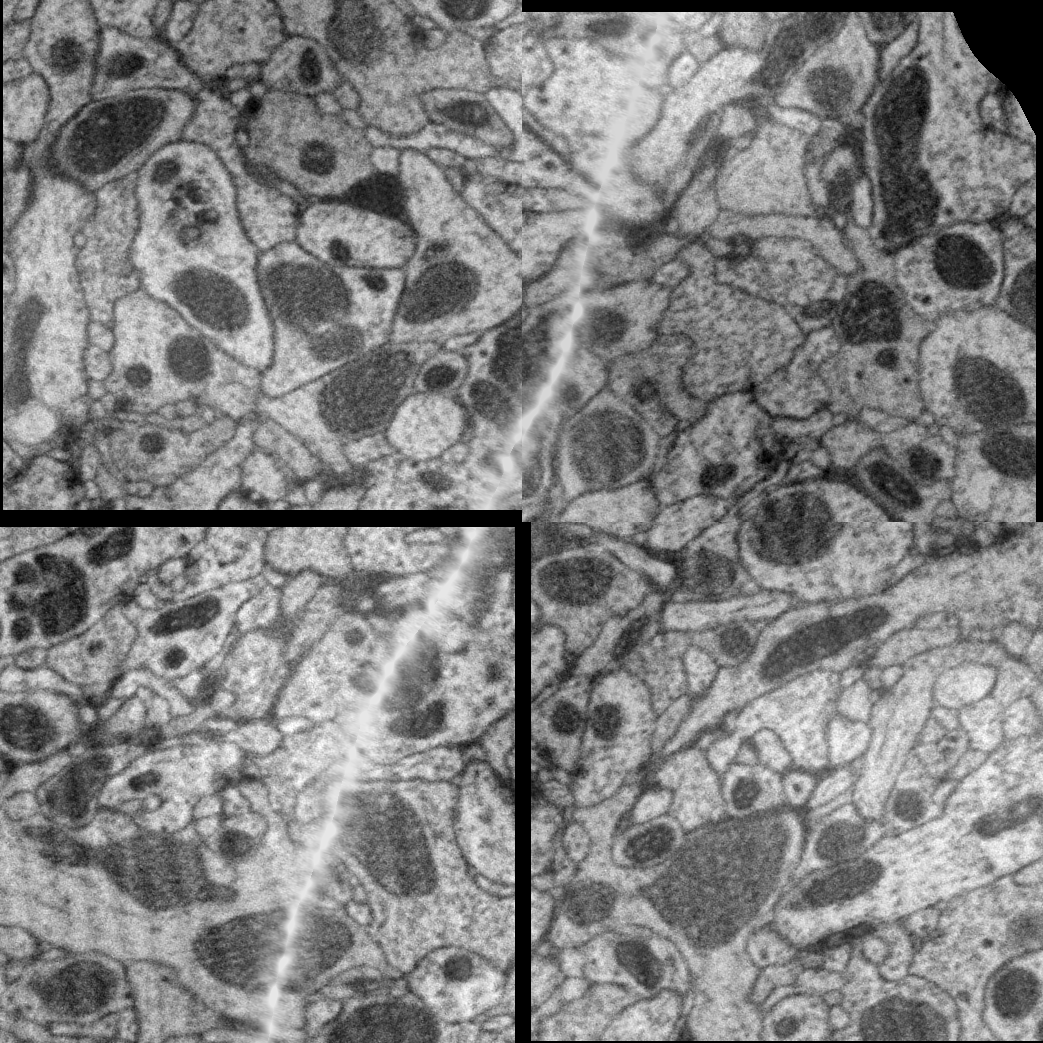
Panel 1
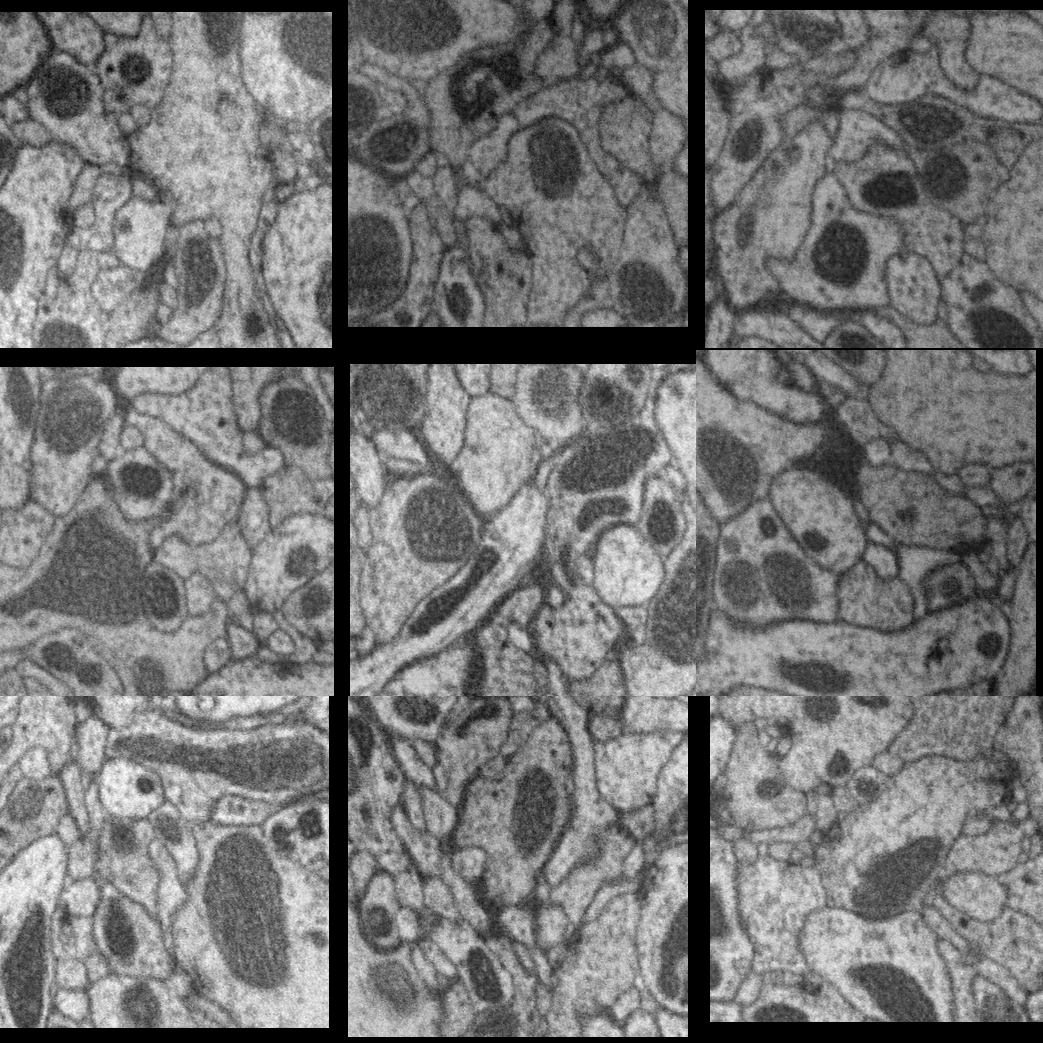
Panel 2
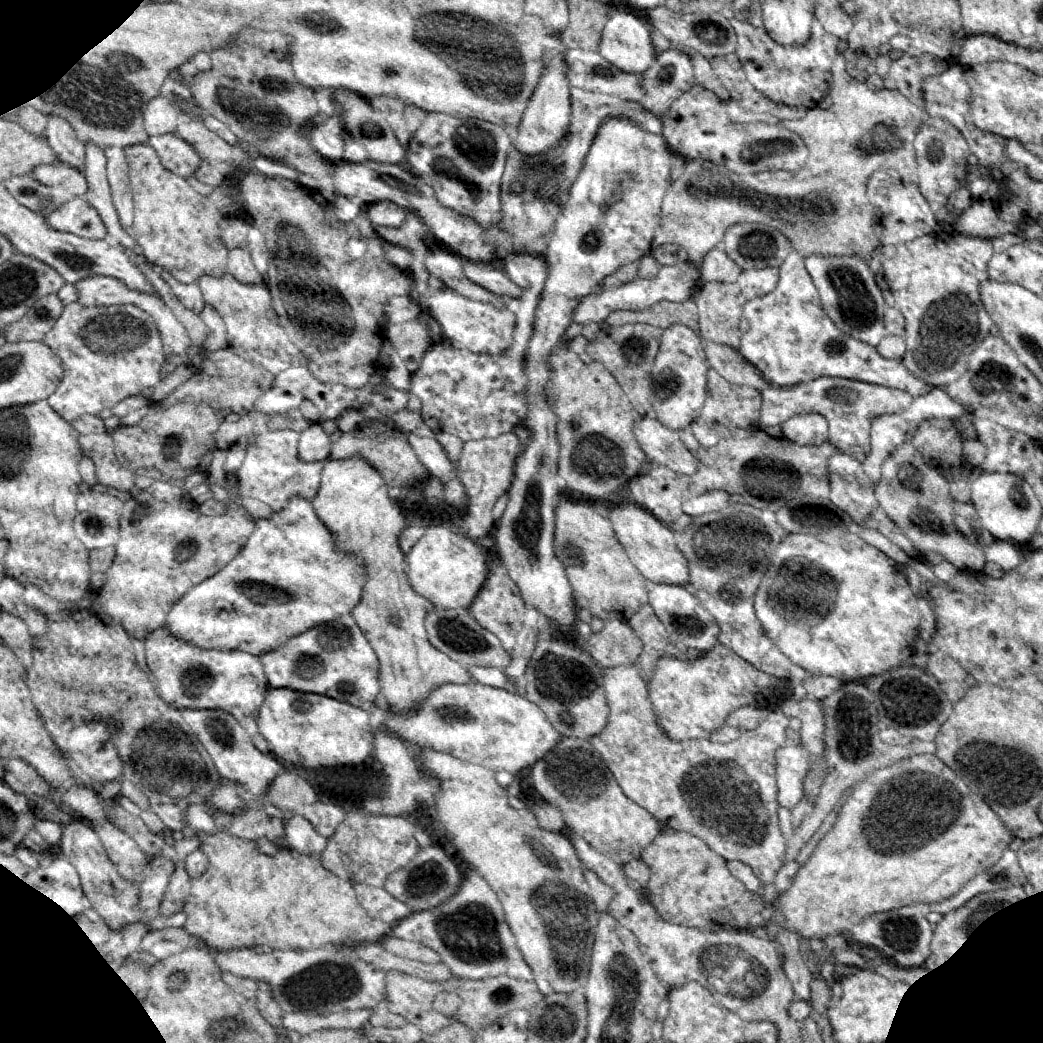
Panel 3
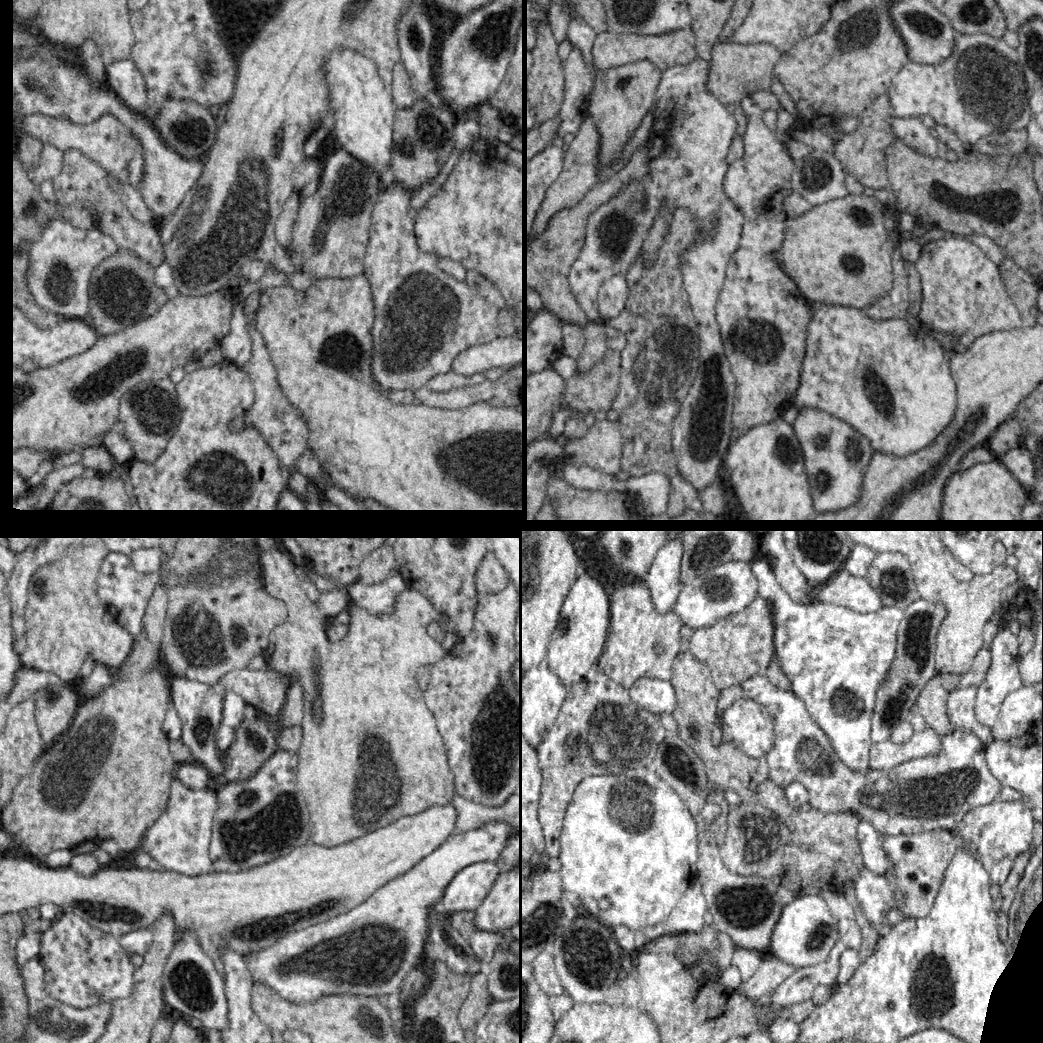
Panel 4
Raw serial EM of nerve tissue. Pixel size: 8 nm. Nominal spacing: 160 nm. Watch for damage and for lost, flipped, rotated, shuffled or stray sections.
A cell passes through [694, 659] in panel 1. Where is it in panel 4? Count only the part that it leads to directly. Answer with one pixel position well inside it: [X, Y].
[945, 786]

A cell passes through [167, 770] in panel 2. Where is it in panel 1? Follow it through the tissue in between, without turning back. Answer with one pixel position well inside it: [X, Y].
[396, 838]

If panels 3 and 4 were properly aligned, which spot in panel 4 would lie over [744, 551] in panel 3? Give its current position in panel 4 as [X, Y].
[616, 733]

